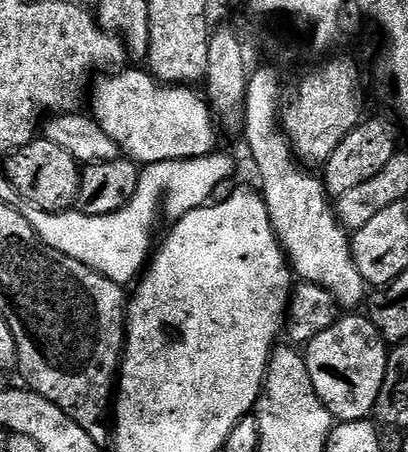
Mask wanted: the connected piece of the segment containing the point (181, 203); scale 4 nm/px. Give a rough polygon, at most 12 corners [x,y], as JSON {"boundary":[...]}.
{"boundary":[[221,150],[147,164],[117,212],[25,217],[51,250],[129,286],[173,222],[234,179]]}

